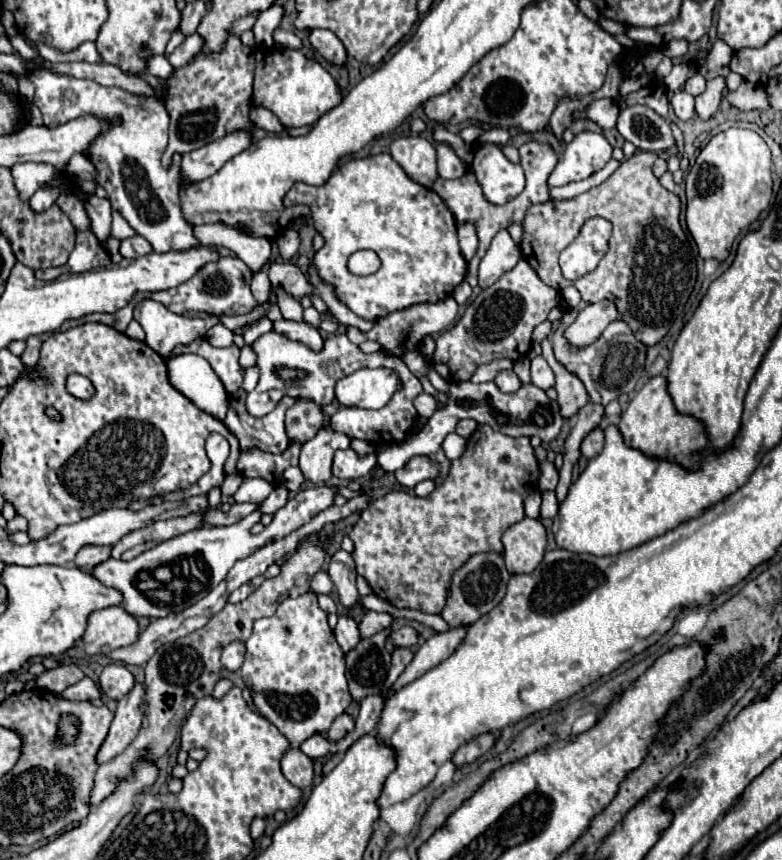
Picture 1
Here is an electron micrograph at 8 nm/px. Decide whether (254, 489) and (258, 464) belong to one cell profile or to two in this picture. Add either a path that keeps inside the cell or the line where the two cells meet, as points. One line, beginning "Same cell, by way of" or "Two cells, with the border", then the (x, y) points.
Two cells, with the border (244, 477), (250, 479), (261, 477), (262, 479), (267, 480), (267, 482), (273, 484), (273, 486), (275, 487)

